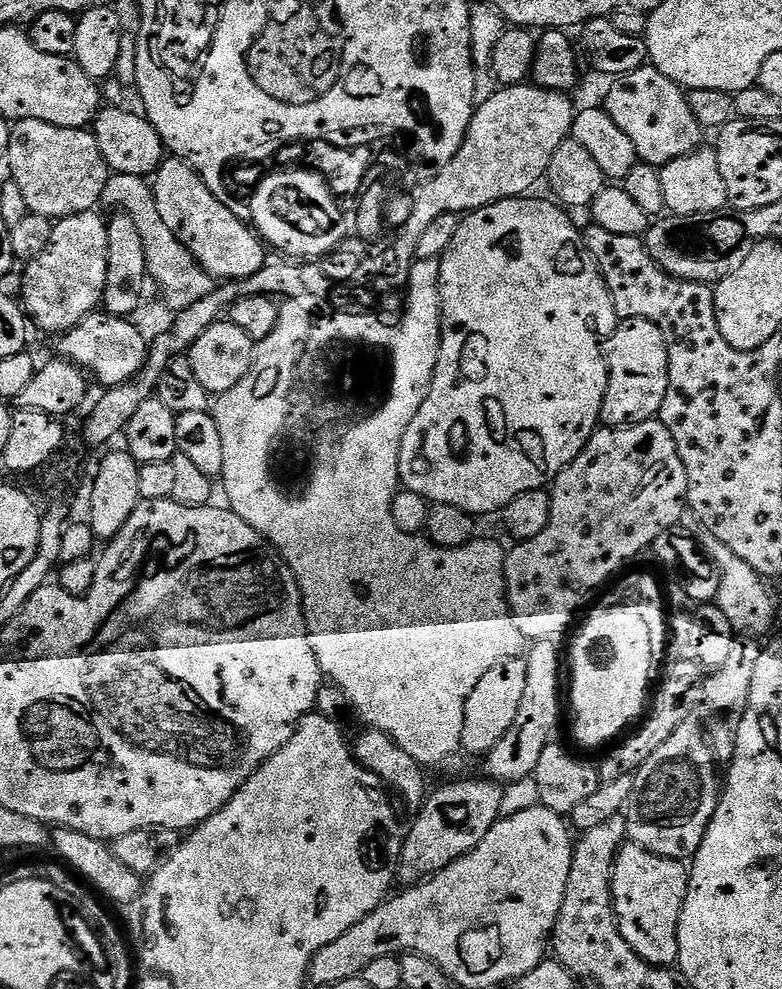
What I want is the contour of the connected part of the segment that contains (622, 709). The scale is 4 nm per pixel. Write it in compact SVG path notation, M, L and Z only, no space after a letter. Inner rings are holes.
M635 603L600 608L581 626L580 633L572 644L572 712L576 715L576 725L573 726L572 732L582 747L596 748L607 740L615 741L615 736L631 720L641 719L650 696L648 679L651 678L652 671L654 665L650 654L650 634Z

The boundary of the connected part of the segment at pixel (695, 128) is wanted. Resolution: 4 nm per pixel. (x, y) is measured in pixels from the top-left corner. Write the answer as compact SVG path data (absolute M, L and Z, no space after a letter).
M645 66L611 81L612 89L604 96L602 107L614 118L618 130L634 142L637 157L645 164L661 169L701 147L702 129L698 118L690 110L685 89L675 84L658 69Z

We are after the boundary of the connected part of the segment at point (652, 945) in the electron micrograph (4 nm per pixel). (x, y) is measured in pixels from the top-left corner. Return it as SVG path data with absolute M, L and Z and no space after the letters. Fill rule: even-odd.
M625 842L620 847L612 875L616 924L630 950L655 968L666 968L678 961L678 918L688 893L689 871L685 861L659 856L637 844Z

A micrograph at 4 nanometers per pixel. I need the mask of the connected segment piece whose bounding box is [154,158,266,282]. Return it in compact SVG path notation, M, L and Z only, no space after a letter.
M175 158L165 159L160 169L154 174L154 195L160 220L166 222L166 226L170 226L172 233L182 243L187 244L189 250L192 251L192 257L207 270L209 276L220 282L235 282L250 278L254 274L258 274L258 270L262 270L262 266L266 262L265 241L247 223L244 225L239 220L241 217L237 213L231 212L227 204L214 198L214 194L206 186L206 182L202 182L200 175L187 162Z

